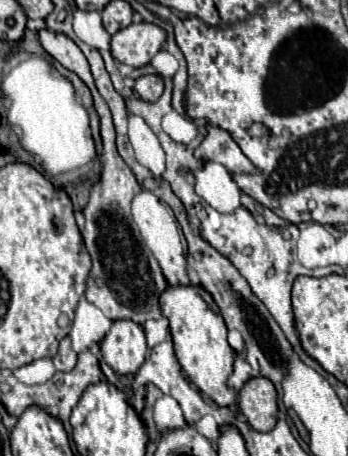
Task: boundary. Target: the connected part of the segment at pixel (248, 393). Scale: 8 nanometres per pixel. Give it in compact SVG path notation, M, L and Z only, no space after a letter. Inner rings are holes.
M249 378L239 392L239 408L249 426L269 432L277 422L277 390L267 378Z

